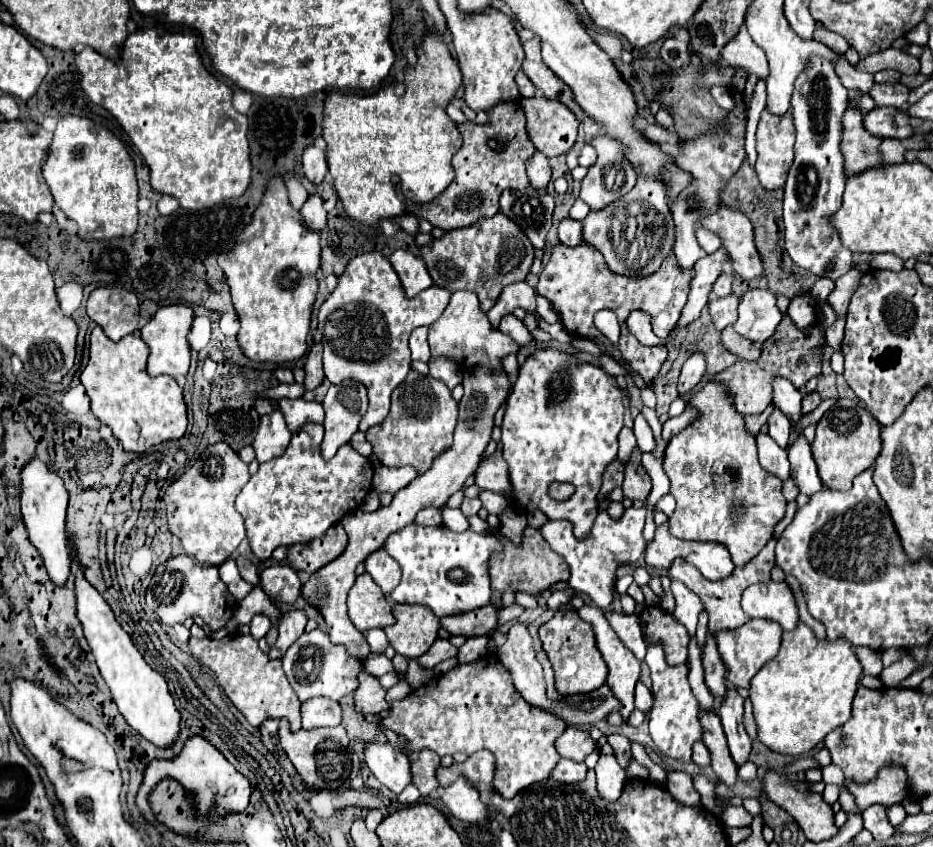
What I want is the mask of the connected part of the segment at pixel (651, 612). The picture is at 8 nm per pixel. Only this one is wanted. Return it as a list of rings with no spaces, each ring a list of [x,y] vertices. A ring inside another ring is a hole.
[[[647,607],[641,613],[641,629],[643,629],[645,639],[663,641],[667,663],[671,665],[687,663],[689,633],[685,625],[681,625],[673,615],[663,613],[661,607]]]

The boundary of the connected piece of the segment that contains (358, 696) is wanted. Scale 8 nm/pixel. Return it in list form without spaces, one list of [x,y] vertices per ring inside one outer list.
[[[363,669],[359,673],[359,687],[355,691],[355,711],[361,715],[371,715],[385,709],[389,709],[385,701],[385,689],[379,685],[377,677]]]

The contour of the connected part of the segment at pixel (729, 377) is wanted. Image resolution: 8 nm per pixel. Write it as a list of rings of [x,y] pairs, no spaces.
[[[783,317],[783,321],[779,323],[775,335],[771,339],[767,339],[767,343],[763,343],[763,351],[761,357],[757,361],[737,361],[735,365],[727,367],[725,371],[717,373],[715,377],[719,381],[725,381],[731,385],[733,393],[735,393],[735,407],[741,415],[757,415],[763,413],[769,404],[772,403],[772,385],[771,379],[775,375],[783,375],[789,381],[793,381],[793,385],[797,389],[803,389],[805,383],[821,373],[821,355],[811,353],[813,347],[819,345],[819,341],[823,341],[823,331],[819,331],[819,327],[815,325],[811,329],[811,333],[805,337],[789,317]]]

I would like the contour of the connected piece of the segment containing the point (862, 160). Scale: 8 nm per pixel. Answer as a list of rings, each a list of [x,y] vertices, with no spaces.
[[[849,107],[843,117],[843,141],[841,151],[845,157],[845,173],[855,175],[865,169],[881,165],[881,155],[877,153],[881,139],[869,135],[863,129],[863,115]]]

